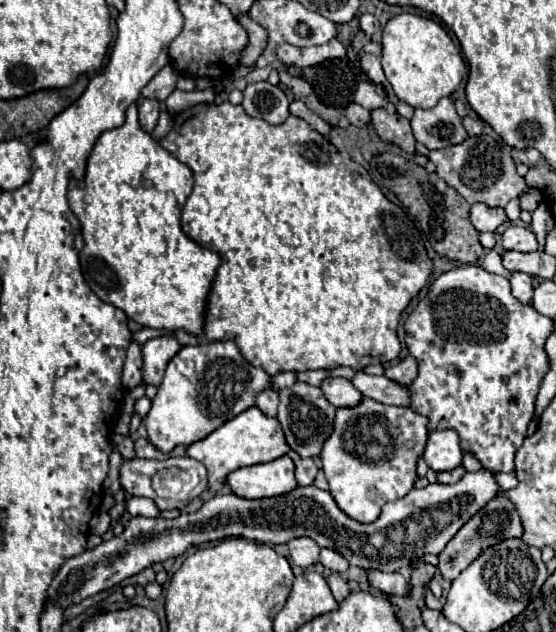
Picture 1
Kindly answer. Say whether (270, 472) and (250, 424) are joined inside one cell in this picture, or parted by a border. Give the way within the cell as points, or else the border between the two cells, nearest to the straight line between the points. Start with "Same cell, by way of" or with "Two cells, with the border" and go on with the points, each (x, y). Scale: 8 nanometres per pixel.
Two cells, with the border (227, 483), (228, 474), (238, 470), (238, 468), (272, 462), (272, 460), (276, 460), (280, 456), (291, 454)

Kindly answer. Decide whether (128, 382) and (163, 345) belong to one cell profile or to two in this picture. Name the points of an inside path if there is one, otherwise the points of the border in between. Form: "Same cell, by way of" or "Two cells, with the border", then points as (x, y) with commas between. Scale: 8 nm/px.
Two cells, with the border (142, 345), (141, 353), (143, 364), (143, 384)

